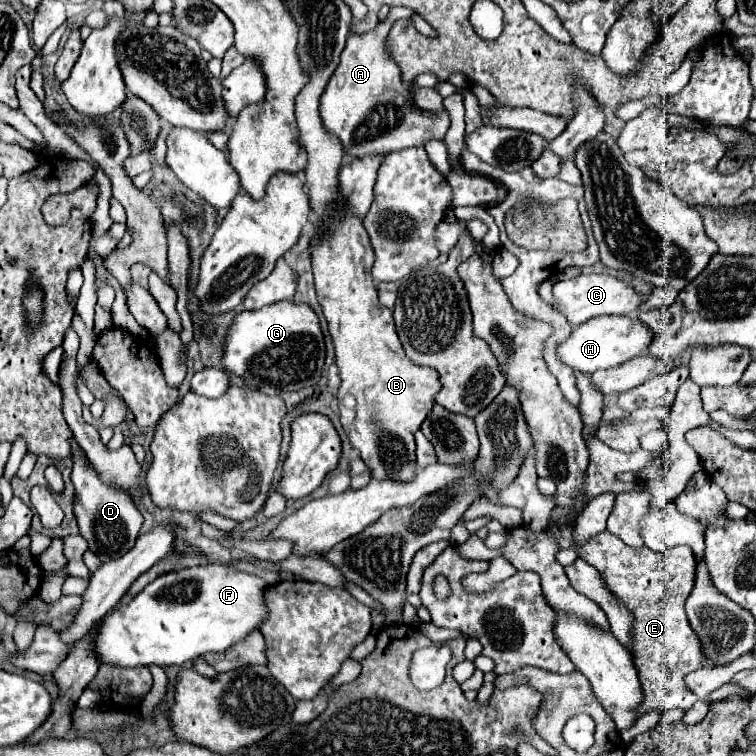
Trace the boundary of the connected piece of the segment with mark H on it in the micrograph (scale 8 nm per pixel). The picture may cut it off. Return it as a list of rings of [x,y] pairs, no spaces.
[[[597,316],[593,320],[587,320],[585,324],[579,324],[569,334],[569,338],[557,346],[557,356],[569,368],[579,370],[583,374],[593,374],[597,370],[613,368],[617,364],[623,364],[623,362],[647,352],[649,342],[651,342],[651,332],[637,318]]]

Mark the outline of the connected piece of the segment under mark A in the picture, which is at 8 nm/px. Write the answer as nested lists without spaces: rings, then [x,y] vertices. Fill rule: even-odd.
[[[392,7],[385,22],[381,22],[375,30],[363,34],[363,36],[355,36],[351,34],[347,38],[347,46],[341,52],[341,62],[337,66],[337,70],[333,72],[331,80],[327,82],[327,88],[321,96],[321,120],[323,126],[329,134],[335,134],[339,138],[339,142],[345,148],[345,154],[349,154],[351,158],[363,158],[363,156],[371,156],[371,154],[391,154],[391,152],[399,152],[403,148],[409,146],[423,146],[429,140],[443,140],[447,130],[449,130],[449,114],[441,112],[441,116],[425,116],[417,106],[409,104],[409,88],[403,84],[401,80],[401,70],[399,66],[395,66],[395,62],[389,58],[387,52],[387,34],[393,26],[393,22],[400,18],[409,19],[413,15],[413,11],[407,7]]]

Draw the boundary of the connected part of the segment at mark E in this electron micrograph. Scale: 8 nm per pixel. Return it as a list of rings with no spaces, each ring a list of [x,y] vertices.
[[[552,525],[547,530],[553,536],[560,548],[575,548],[577,556],[587,564],[595,566],[605,582],[605,588],[633,614],[631,628],[631,654],[633,664],[639,670],[639,682],[643,690],[643,714],[647,712],[665,712],[671,708],[689,710],[697,696],[685,688],[683,678],[703,666],[703,652],[699,646],[699,638],[689,626],[685,614],[685,600],[691,594],[695,580],[695,556],[689,546],[675,546],[665,550],[663,554],[643,548],[629,548],[603,530],[591,536],[583,546],[575,542],[573,526]]]

